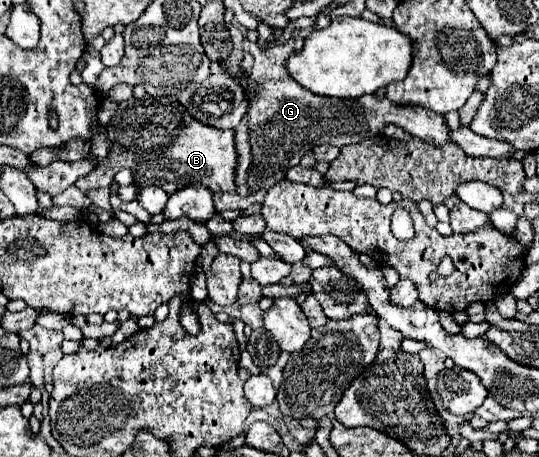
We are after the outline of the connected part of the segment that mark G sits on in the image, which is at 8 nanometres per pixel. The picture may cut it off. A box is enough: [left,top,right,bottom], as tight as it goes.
[223,26,451,190]

